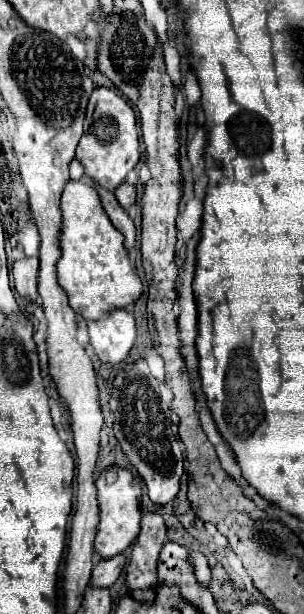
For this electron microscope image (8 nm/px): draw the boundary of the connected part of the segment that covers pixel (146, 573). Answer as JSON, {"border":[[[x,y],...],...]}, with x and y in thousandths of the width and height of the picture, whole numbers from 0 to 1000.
{"border":[[[477,837],[464,847],[464,866],[438,889],[418,922],[424,958],[497,958],[516,948],[516,909],[543,886],[543,853],[523,837]]]}

